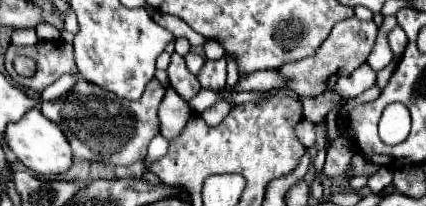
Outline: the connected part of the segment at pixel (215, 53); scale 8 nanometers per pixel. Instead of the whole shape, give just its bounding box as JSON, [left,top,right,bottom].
[205,42,225,60]

